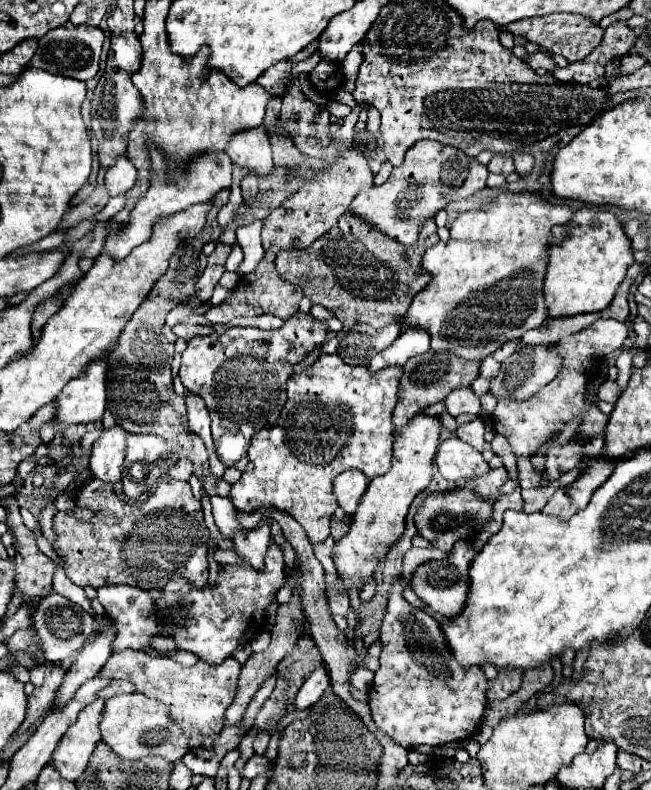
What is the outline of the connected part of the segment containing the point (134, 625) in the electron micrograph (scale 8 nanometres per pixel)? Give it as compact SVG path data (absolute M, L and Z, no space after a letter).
M130 585L100 587L98 589L98 601L106 609L106 615L112 617L116 621L116 625L118 625L118 635L116 635L114 651L122 651L122 649L144 649L144 647L150 647L150 639L154 635L162 635L156 629L154 601L148 597L146 591L130 587Z

